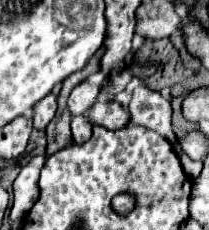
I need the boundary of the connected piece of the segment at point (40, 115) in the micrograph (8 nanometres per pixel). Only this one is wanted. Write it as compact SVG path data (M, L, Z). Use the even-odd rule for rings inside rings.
M53 94L45 96L33 110L33 126L35 130L39 132L45 132L47 124L53 120L55 116L55 110L57 110L57 98Z

